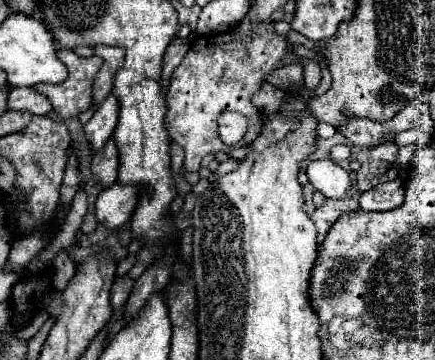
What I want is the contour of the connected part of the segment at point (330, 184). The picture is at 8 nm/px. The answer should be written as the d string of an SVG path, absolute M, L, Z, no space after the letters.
M314 160L308 164L306 174L316 190L320 190L326 198L342 198L350 188L350 176L344 168L334 164L332 160Z

